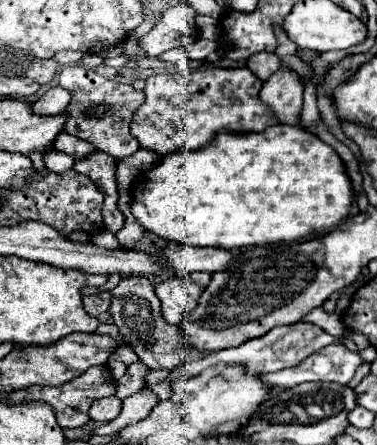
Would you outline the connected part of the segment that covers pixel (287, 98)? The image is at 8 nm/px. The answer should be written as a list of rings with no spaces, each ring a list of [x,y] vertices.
[[[278,69],[262,87],[260,99],[276,113],[282,123],[298,125],[298,113],[302,109],[302,83],[292,69]]]

